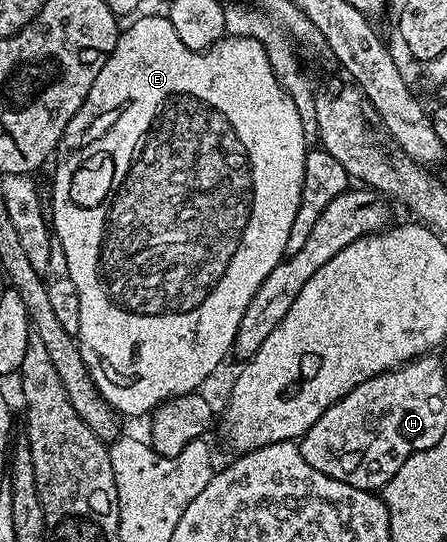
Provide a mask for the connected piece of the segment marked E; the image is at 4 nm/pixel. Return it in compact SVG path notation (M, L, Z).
M166 16L160 18L136 17L131 27L124 29L119 35L117 44L105 60L105 68L97 72L97 80L93 80L93 88L89 88L89 96L81 108L77 108L77 116L69 120L69 124L63 133L63 139L59 142L57 159L59 163L55 166L55 183L51 186L51 202L49 198L49 222L53 227L54 237L61 244L65 252L65 260L69 264L69 276L73 276L73 284L77 284L77 292L81 300L81 328L77 335L79 351L85 360L85 364L91 373L91 379L95 381L96 388L101 392L105 401L120 415L135 418L138 414L150 415L163 402L170 398L176 398L182 394L194 394L200 389L199 385L226 360L227 354L232 353L237 336L237 328L241 324L241 316L245 316L245 308L249 308L249 300L253 300L253 292L261 288L261 280L277 268L287 254L287 241L289 240L289 228L293 228L293 220L297 216L297 208L301 204L301 192L303 191L303 177L305 176L305 156L309 149L309 143L305 140L305 132L301 128L301 112L297 112L297 104L281 88L277 76L271 67L271 61L267 50L255 38L236 38L225 36L215 45L205 51L190 50L181 44L181 36L177 36L177 28L173 28L171 19Z

